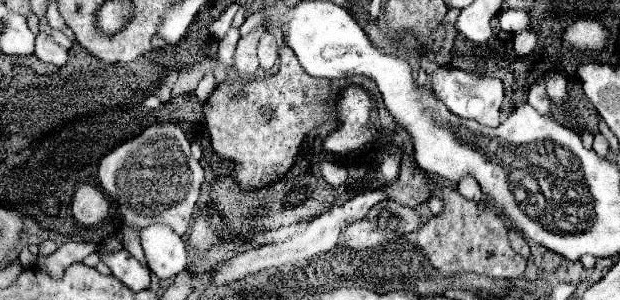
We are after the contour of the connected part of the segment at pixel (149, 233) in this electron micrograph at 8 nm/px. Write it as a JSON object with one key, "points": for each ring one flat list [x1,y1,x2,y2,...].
{"points":[[163,223,149,225,139,231,139,237,147,259,151,261,151,273,159,279,173,279,187,269,189,259,185,243,171,227,165,227]]}

